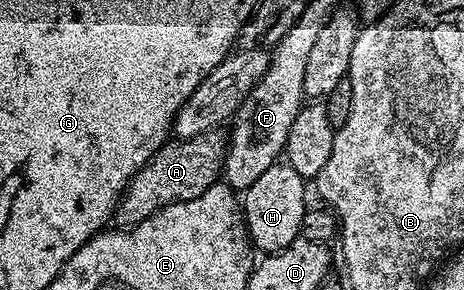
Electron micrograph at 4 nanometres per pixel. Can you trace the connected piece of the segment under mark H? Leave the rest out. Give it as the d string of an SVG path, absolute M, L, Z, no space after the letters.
M277 162L253 182L241 196L243 219L247 221L247 233L251 236L251 243L260 253L270 254L279 252L283 248L300 239L301 218L305 218L309 201L305 177L297 174L286 162Z

